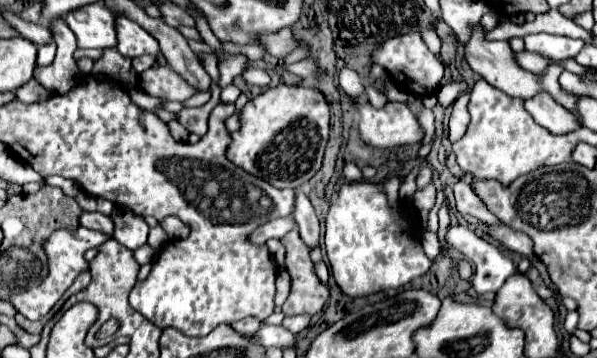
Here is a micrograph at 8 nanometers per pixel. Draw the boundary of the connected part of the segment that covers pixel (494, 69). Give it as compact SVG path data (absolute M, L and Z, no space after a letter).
M480 23L472 25L470 39L464 43L464 57L466 57L468 65L470 65L476 73L480 73L490 85L502 89L504 93L508 93L508 95L512 95L512 97L530 99L530 97L534 97L538 91L546 89L548 93L552 93L552 97L554 97L562 107L566 107L568 111L572 111L574 115L578 115L578 111L576 111L576 99L578 99L578 95L568 95L568 93L564 93L564 91L560 89L560 85L558 85L558 77L560 77L560 73L564 71L562 65L550 63L548 73L546 73L544 77L538 77L538 75L534 75L534 73L524 71L524 69L518 67L518 63L514 61L510 45L508 45L506 41L488 41L488 39L486 39L486 31L484 31L484 27L482 27Z

